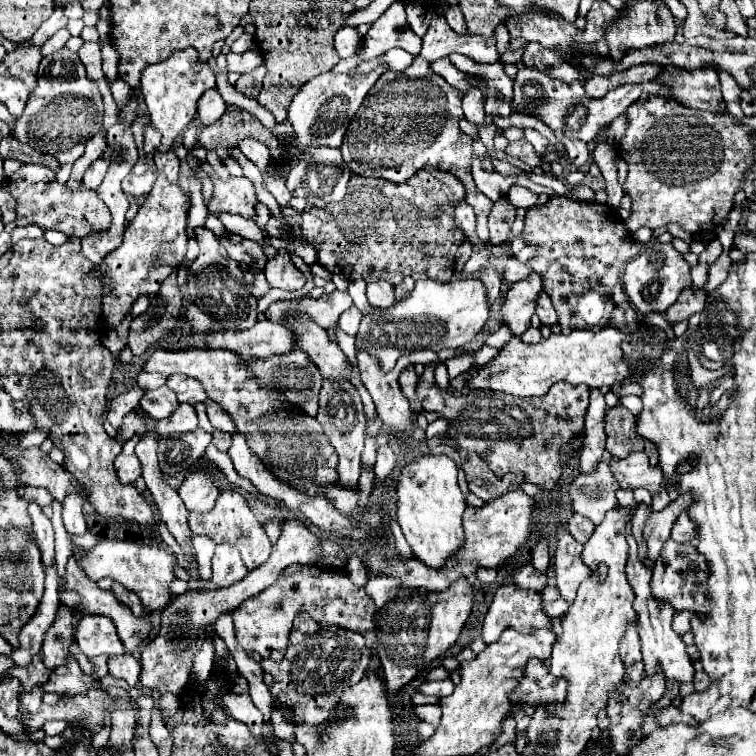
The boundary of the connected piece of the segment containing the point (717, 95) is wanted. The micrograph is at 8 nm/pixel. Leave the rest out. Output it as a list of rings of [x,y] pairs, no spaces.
[[[668,66],[656,82],[666,84],[672,90],[672,96],[688,108],[706,112],[726,110],[716,70],[680,70],[676,66]]]

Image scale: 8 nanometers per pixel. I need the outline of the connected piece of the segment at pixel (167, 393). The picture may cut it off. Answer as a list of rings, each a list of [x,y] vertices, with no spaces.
[[[164,386],[164,388],[158,388],[158,390],[146,392],[142,396],[142,400],[140,400],[140,406],[154,420],[164,420],[174,412],[174,408],[178,406],[178,400],[176,400],[174,392],[168,386]]]

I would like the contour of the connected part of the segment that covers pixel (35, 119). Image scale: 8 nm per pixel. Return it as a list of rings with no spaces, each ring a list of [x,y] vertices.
[[[40,72],[38,84],[36,84],[34,92],[30,94],[30,100],[26,102],[26,108],[24,108],[22,116],[16,120],[12,134],[22,144],[36,142],[36,144],[44,146],[46,154],[54,156],[60,164],[74,164],[84,154],[86,142],[100,132],[100,128],[102,128],[102,116],[104,116],[102,96],[100,96],[100,90],[98,90],[96,82],[90,82],[86,76],[74,78],[74,80],[60,80],[60,78],[50,78],[48,72]]]

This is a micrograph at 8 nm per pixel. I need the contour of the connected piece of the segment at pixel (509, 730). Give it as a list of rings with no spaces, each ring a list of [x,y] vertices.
[[[510,716],[504,724],[502,724],[502,734],[494,740],[494,744],[490,744],[490,752],[492,750],[498,750],[500,746],[504,746],[504,744],[512,744],[516,740],[516,722],[514,722],[514,718]]]

